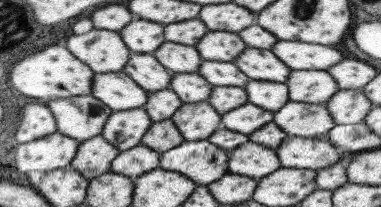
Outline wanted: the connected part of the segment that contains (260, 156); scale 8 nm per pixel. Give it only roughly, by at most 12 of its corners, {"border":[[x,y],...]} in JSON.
{"border":[[256,143],[228,151],[227,173],[260,179],[280,167]]}

